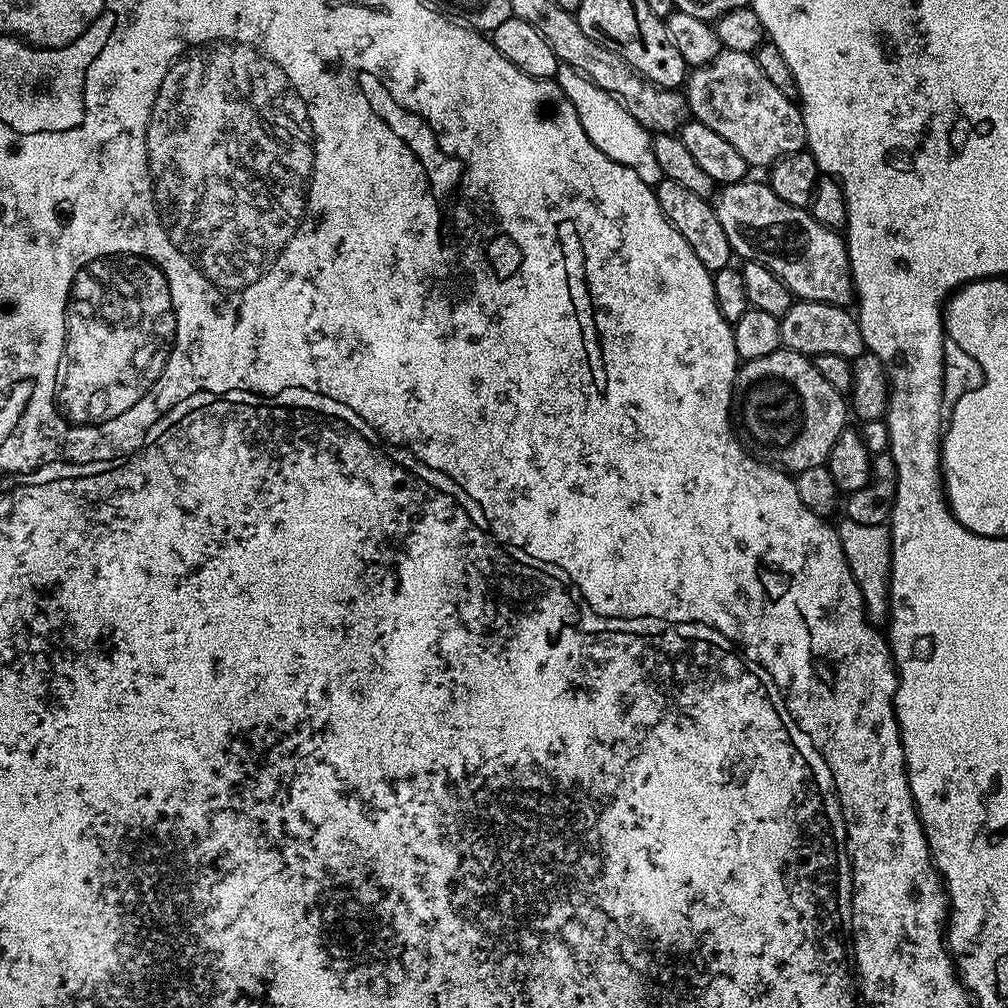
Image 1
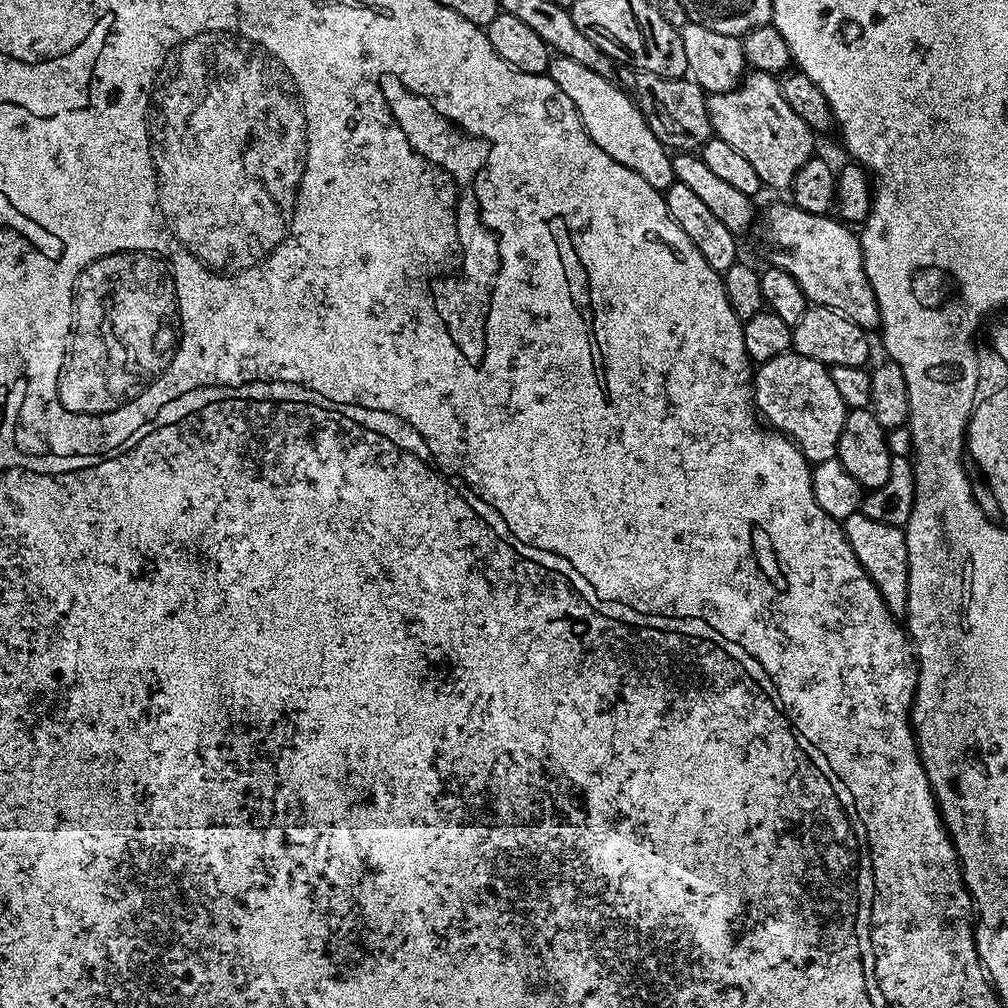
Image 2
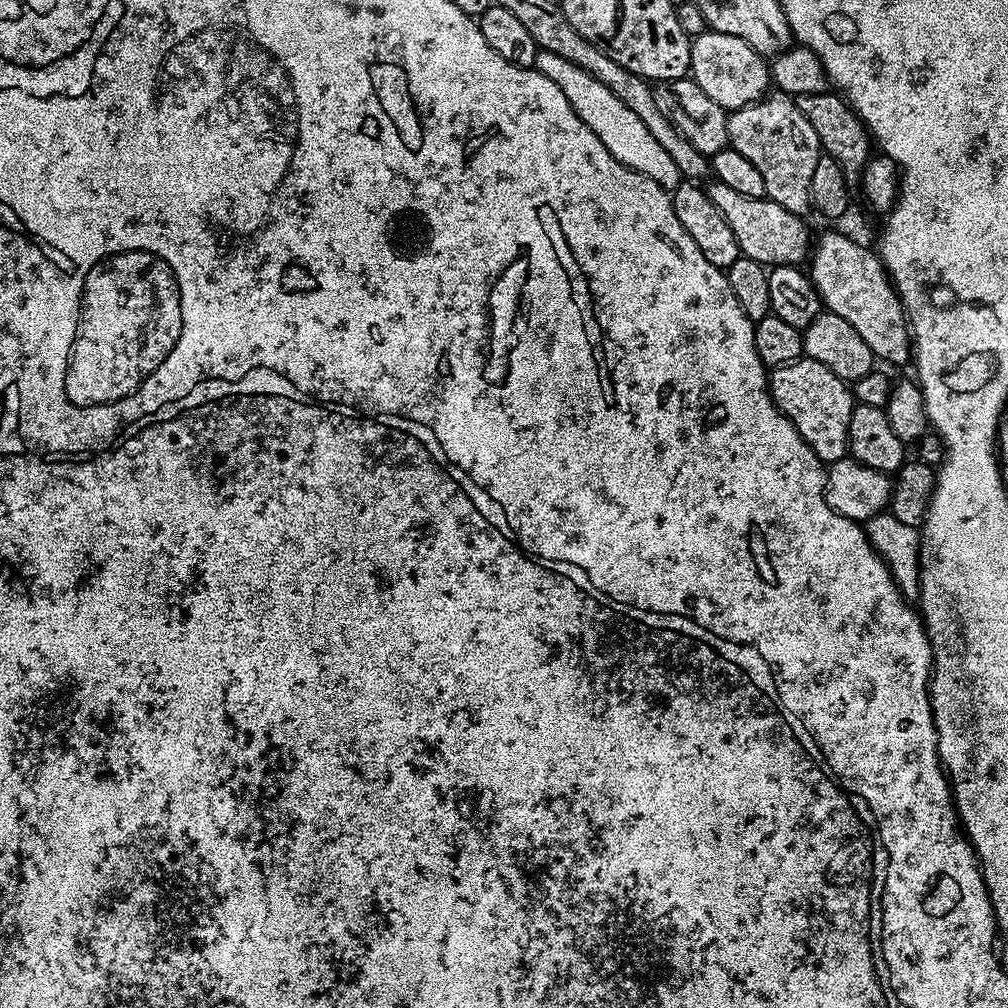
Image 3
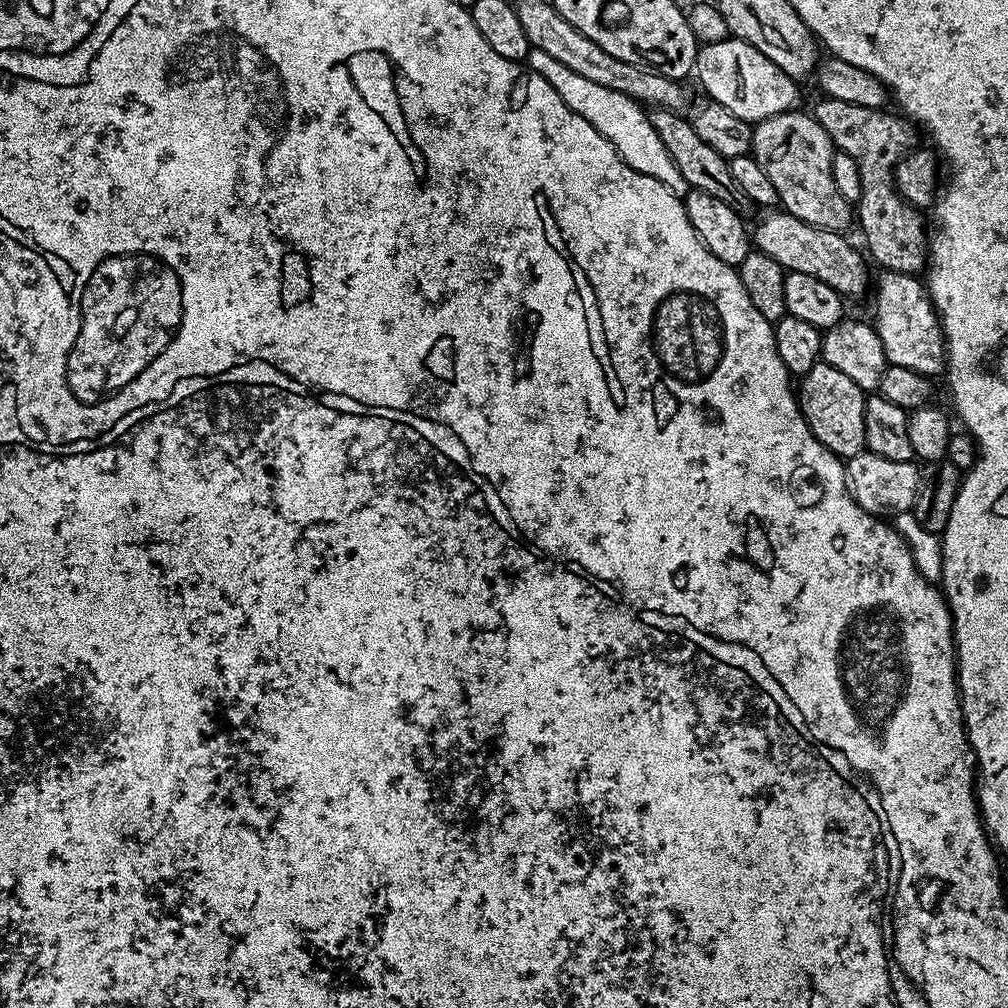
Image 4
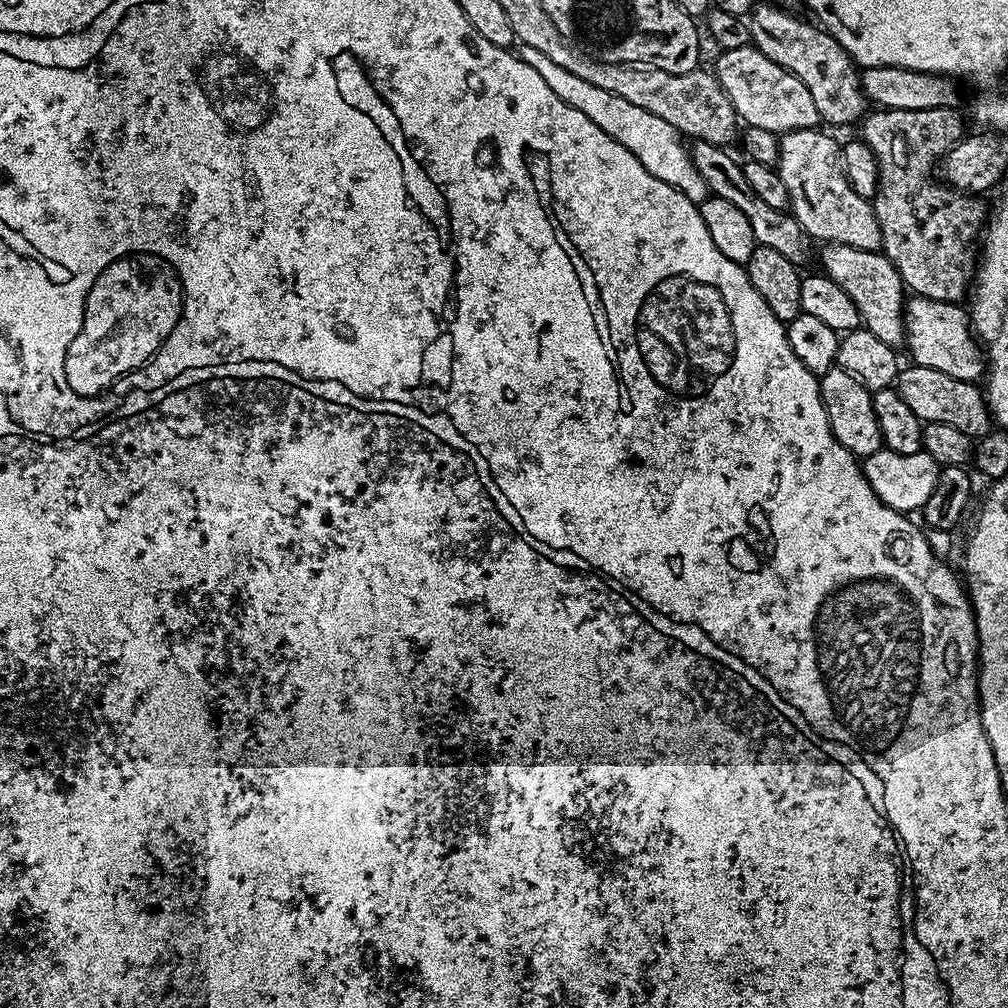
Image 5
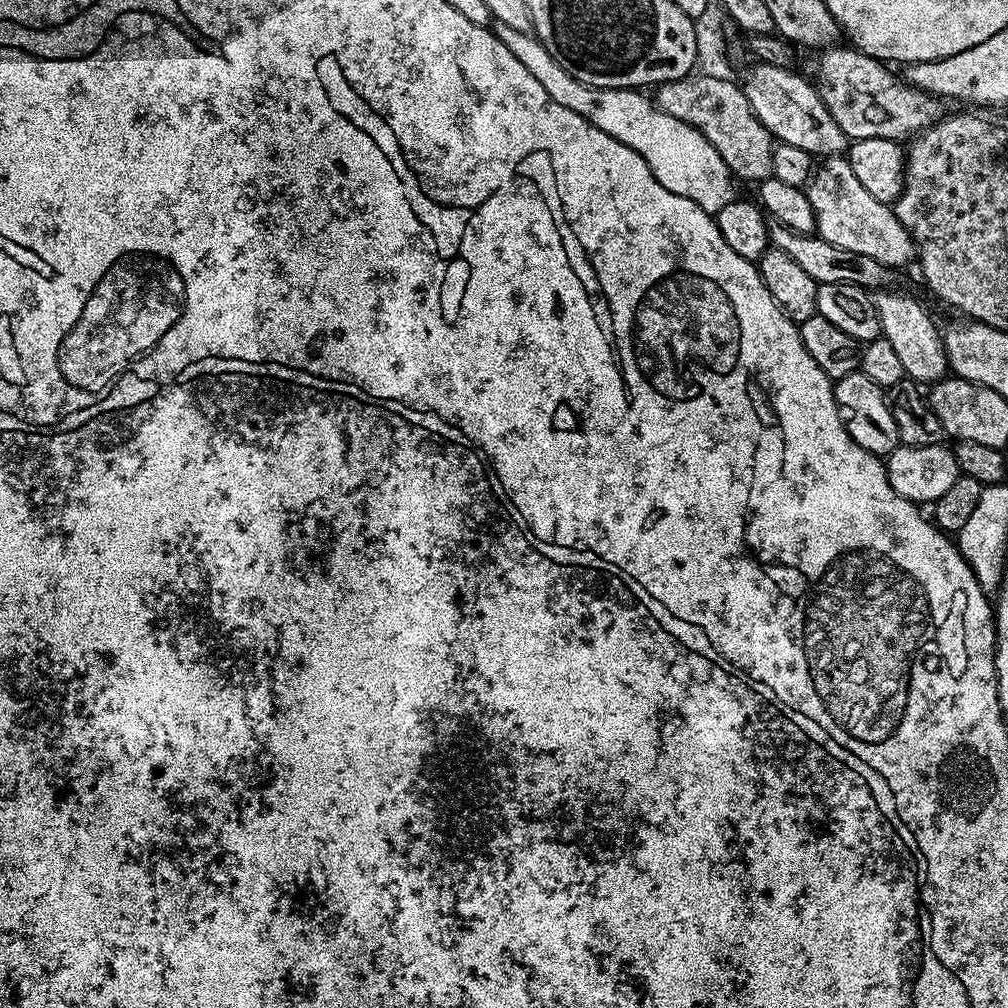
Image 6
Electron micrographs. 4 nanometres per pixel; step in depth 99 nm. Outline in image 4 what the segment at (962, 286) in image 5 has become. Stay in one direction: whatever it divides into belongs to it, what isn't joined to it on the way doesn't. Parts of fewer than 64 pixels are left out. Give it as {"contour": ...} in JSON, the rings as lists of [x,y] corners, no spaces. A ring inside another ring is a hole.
{"contour":[[[820,98],[814,115],[822,130],[826,130],[832,139],[833,149],[850,154],[858,166],[862,194],[855,201],[854,216],[858,224],[860,220],[860,228],[864,231],[863,247],[867,255],[873,261],[876,259],[881,269],[920,274],[926,268],[926,228],[924,232],[924,220],[920,217],[923,215],[921,209],[907,204],[900,197],[895,174],[896,163],[917,143],[917,129],[913,121],[895,111],[888,111],[854,106],[854,102]]]}

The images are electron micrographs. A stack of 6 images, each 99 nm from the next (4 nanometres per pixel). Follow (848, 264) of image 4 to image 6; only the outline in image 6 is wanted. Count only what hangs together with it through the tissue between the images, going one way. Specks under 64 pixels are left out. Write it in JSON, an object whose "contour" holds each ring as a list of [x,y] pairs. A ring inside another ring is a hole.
{"contour":[[[877,291],[874,296],[882,339],[890,342],[890,346],[894,346],[898,358],[902,361],[902,370],[907,379],[915,380],[921,386],[937,384],[950,372],[941,329],[939,327],[936,329],[931,314],[914,297],[907,296],[904,292],[888,291]]]}

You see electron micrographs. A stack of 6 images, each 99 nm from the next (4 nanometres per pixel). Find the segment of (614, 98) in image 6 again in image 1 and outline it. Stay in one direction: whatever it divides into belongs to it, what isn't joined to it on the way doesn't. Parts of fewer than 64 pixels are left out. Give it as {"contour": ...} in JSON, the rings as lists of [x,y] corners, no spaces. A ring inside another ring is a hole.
{"contour":[[[561,64],[554,79],[562,94],[570,98],[578,114],[578,122],[582,122],[582,130],[586,130],[586,138],[590,138],[590,142],[594,142],[594,146],[598,146],[598,150],[602,150],[606,158],[622,166],[630,166],[630,170],[634,170],[634,174],[638,174],[638,178],[642,178],[642,182],[647,184],[655,186],[664,179],[662,166],[658,166],[658,158],[654,158],[653,133],[646,131],[636,121],[634,114],[627,112],[614,97],[606,94],[606,90],[594,86],[590,78],[570,66]]]}

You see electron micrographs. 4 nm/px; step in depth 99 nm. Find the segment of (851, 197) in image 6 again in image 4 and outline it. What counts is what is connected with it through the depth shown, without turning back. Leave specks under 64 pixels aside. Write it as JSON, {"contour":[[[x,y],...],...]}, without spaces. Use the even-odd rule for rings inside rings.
{"contour":[[[801,110],[783,112],[759,121],[752,128],[752,150],[750,155],[778,190],[779,207],[826,230],[844,232],[848,223],[853,223],[854,212],[850,202],[836,192],[832,173],[832,139],[822,130],[815,115],[808,116]]]}

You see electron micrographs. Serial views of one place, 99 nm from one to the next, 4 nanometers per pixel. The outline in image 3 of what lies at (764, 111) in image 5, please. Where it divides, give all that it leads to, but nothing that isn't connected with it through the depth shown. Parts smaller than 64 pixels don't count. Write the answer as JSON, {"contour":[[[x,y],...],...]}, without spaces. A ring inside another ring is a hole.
{"contour":[[[711,30],[692,40],[690,76],[698,87],[706,90],[706,98],[710,98],[726,110],[754,104],[764,99],[770,88],[770,64],[761,53],[742,42],[742,38]]]}

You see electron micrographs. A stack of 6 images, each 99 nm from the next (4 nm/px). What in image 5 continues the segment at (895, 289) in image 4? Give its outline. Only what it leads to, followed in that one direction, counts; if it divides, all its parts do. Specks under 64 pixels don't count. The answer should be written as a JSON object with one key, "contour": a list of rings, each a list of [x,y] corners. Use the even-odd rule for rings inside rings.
{"contour":[[[913,295],[904,305],[906,349],[912,355],[913,364],[942,370],[942,374],[950,374],[950,378],[976,382],[985,375],[986,357],[970,323],[969,313],[960,307],[959,303],[950,300]]]}

